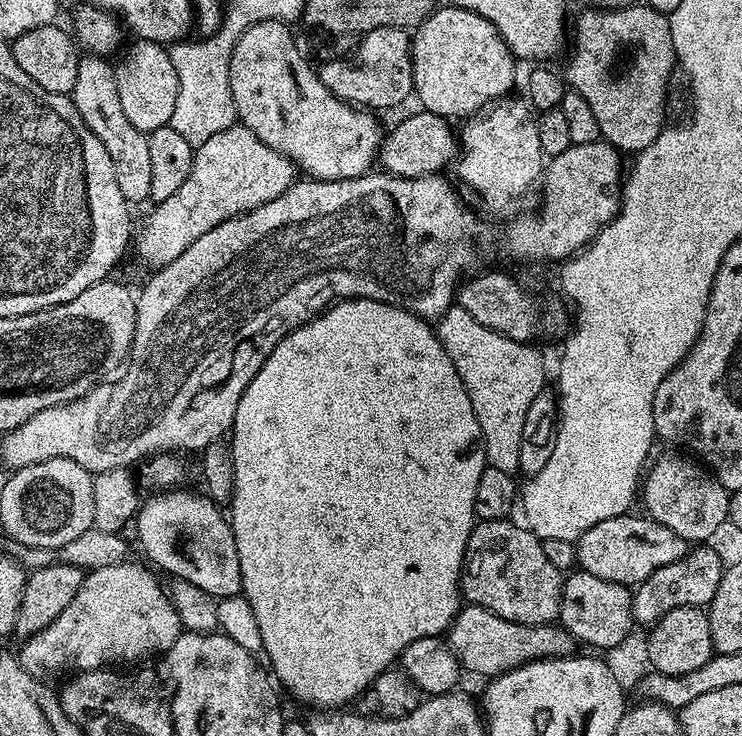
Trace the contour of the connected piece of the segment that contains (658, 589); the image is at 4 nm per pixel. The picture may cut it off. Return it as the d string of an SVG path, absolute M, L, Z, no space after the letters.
M712 546L693 547L685 556L678 558L678 562L670 562L670 566L662 566L662 570L654 570L654 574L650 574L650 578L646 578L641 584L635 585L632 592L632 619L637 625L651 626L656 624L666 613L678 606L704 608L711 603L715 592L718 590L720 579L723 578L726 564L720 561L720 556L714 549L708 547Z

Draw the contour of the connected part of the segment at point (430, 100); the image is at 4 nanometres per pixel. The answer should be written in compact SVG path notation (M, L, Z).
M437 7L414 29L412 36L412 86L415 99L420 99L419 107L425 112L433 112L445 118L464 116L471 118L493 102L507 97L516 80L518 61L498 30L486 18L470 10Z

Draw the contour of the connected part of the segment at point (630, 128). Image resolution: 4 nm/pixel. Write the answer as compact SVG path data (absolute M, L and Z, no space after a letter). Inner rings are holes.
M634 2L625 8L590 8L585 7L584 13L576 20L576 45L567 53L568 69L563 69L562 75L566 81L567 87L573 92L582 94L582 98L586 98L586 102L590 105L594 118L598 121L598 130L605 144L611 144L617 152L621 154L638 154L642 150L646 150L646 146L650 146L650 142L654 142L654 138L658 138L661 128L665 127L664 120L664 99L668 96L668 83L672 80L672 71L677 71L676 55L674 54L674 46L670 38L670 22L668 16L663 12L654 10L646 2Z

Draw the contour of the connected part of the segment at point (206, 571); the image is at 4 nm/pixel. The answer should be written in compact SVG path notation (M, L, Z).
M157 491L139 505L134 527L145 554L161 573L169 572L169 577L190 582L198 586L198 590L206 590L206 594L217 598L239 597L242 592L242 566L229 517L199 491L180 491Z

